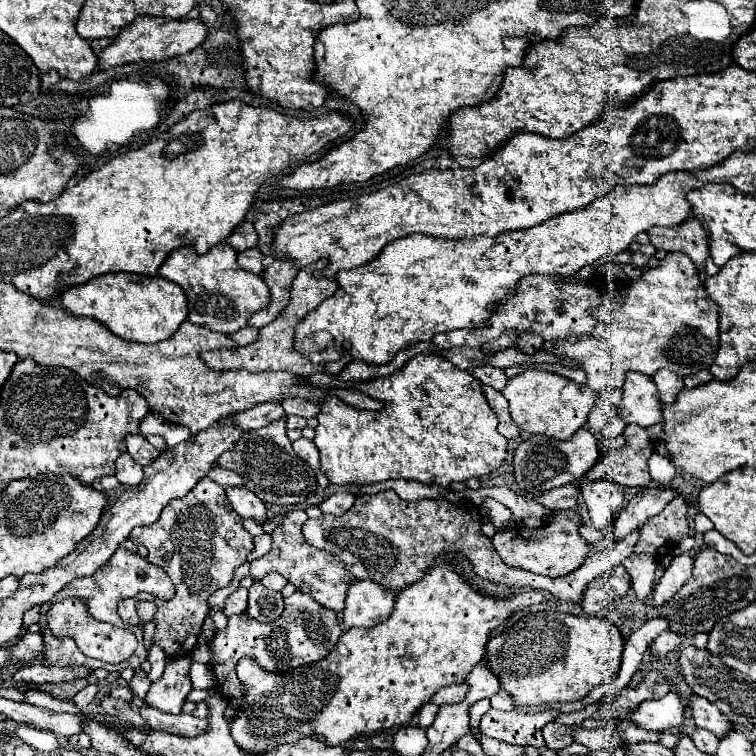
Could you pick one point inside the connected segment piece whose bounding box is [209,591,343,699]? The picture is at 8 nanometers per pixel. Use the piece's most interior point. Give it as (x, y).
(307, 631)

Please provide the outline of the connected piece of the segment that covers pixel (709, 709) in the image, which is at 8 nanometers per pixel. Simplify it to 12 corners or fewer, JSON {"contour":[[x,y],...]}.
{"contour":[[693,695],[695,725],[723,739],[733,723],[707,699]]}

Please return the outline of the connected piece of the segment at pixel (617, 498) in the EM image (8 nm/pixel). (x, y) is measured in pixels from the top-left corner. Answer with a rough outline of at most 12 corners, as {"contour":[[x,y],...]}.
{"contour":[[613,481],[581,487],[595,529],[609,529],[623,507]]}

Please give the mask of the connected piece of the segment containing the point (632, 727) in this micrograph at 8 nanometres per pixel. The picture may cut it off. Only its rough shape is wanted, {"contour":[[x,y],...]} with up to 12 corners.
{"contour":[[621,721],[617,731],[627,743],[655,743],[659,731],[647,731],[631,721]]}

